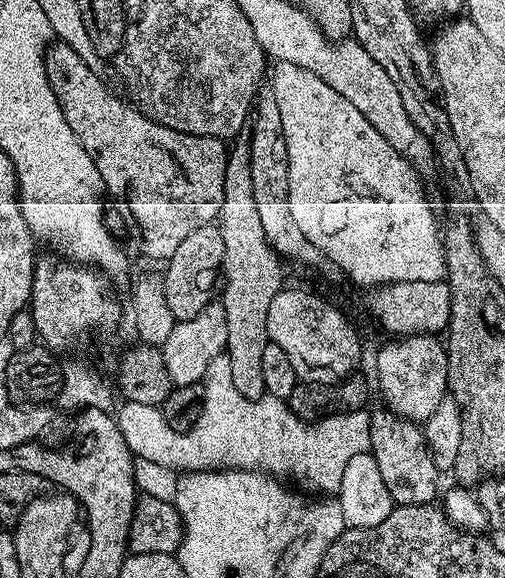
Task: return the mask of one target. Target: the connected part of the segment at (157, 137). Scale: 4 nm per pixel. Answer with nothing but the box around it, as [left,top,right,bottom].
[45,40,227,263]

